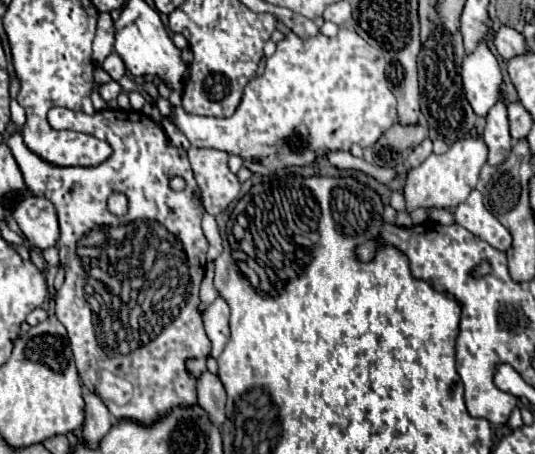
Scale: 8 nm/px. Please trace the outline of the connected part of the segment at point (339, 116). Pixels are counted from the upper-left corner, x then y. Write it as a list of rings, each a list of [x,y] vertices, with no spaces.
[[[340,29],[336,37],[316,35],[310,39],[298,39],[288,33],[284,41],[278,43],[276,53],[266,59],[266,69],[260,77],[254,77],[242,95],[242,101],[232,117],[212,119],[184,113],[182,107],[170,109],[168,101],[158,97],[156,107],[162,115],[170,117],[174,111],[174,123],[190,139],[194,147],[218,149],[228,155],[238,155],[244,167],[258,177],[272,173],[286,173],[292,167],[308,167],[318,159],[326,159],[332,151],[350,151],[352,145],[372,147],[384,131],[388,131],[396,121],[396,97],[386,85],[386,59],[382,51],[370,47],[358,33]]]

